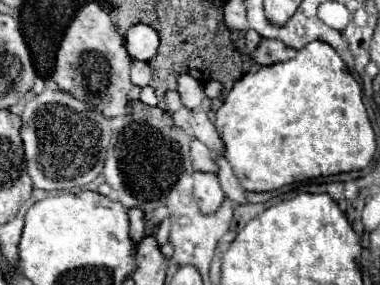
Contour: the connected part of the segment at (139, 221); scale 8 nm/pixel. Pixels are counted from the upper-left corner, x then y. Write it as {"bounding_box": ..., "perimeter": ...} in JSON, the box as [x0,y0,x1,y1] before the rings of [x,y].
{"bounding_box":[129,209,145,247],"perimeter":[[[129,209],[129,221],[131,221],[131,239],[135,247],[139,245],[139,239],[143,239],[143,229],[145,229],[145,217],[139,209]]]}

